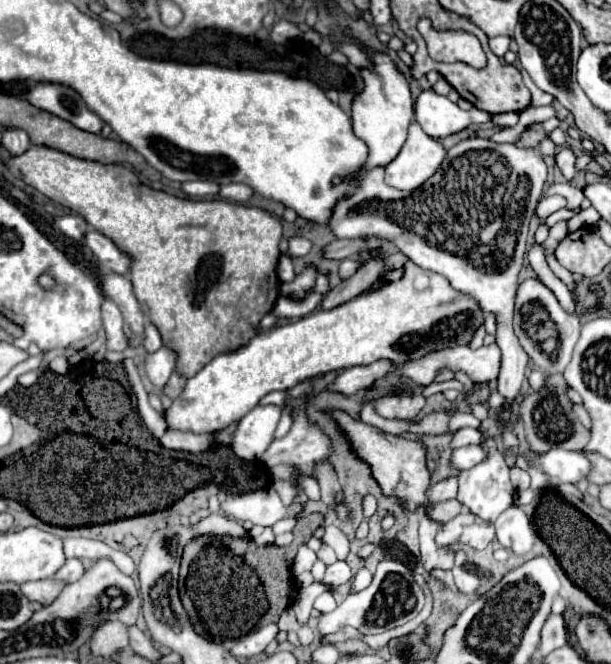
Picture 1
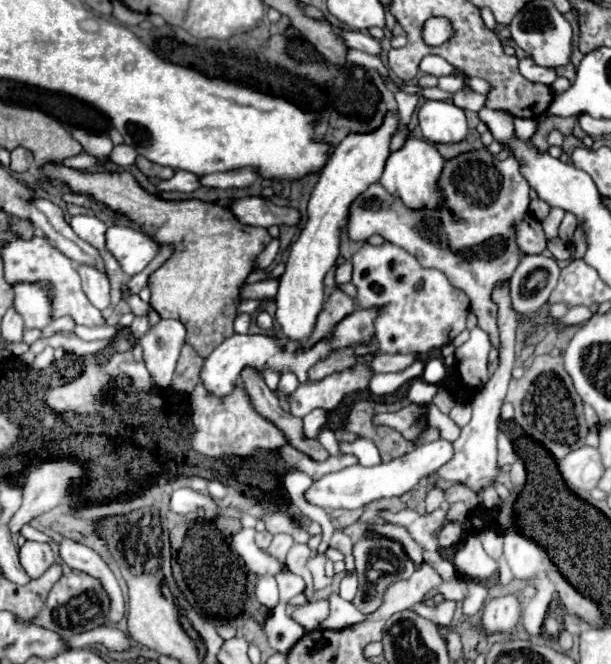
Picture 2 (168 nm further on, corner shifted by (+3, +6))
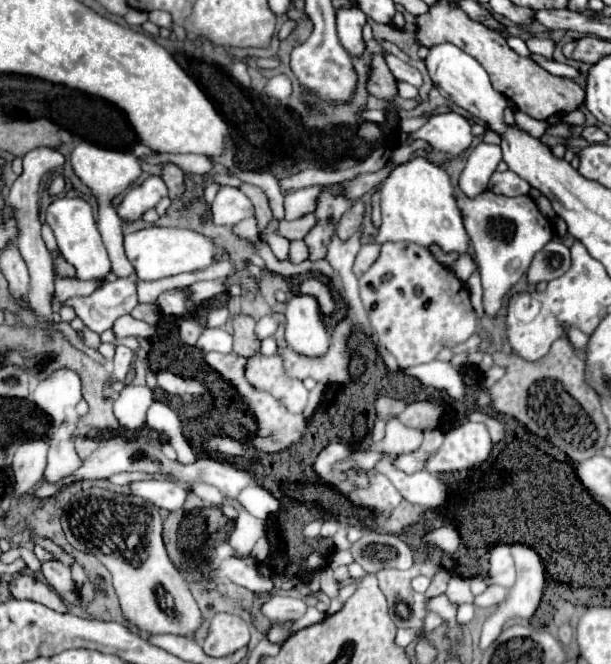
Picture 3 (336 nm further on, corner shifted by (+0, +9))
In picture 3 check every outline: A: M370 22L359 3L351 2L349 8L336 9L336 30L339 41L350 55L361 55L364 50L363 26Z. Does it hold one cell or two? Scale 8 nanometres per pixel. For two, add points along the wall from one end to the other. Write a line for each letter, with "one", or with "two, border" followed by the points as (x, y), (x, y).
A: one

